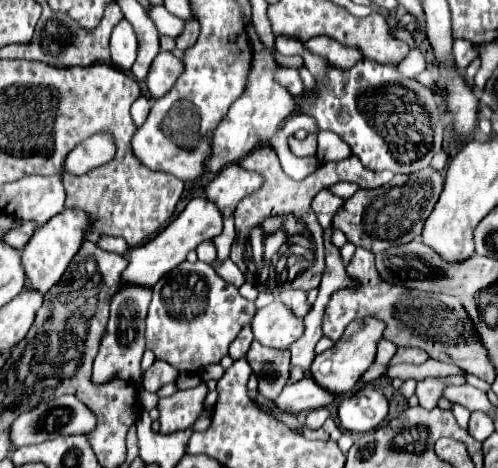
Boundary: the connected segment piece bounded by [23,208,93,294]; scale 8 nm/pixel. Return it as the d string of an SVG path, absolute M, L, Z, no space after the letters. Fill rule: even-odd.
M67 208L67 210L59 212L57 216L53 216L53 220L45 222L43 226L39 226L35 230L31 240L23 248L23 268L31 282L31 288L45 294L53 284L57 284L57 280L61 280L65 268L69 266L69 262L81 248L81 244L87 236L85 228L89 228L91 222L93 220L89 220L89 216L85 216L85 212L81 212L79 208Z

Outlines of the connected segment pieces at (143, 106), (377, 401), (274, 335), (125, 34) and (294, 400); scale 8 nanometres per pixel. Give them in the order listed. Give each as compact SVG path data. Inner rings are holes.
M139 96L133 106L131 106L131 118L137 126L141 126L149 114L149 108L151 108L151 100L147 96Z
M361 388L339 402L339 424L349 432L375 430L389 412L389 400L373 388Z
M271 302L257 310L251 324L255 340L277 350L289 350L291 344L305 332L305 318L297 316L283 302Z
M119 20L119 24L111 32L111 62L129 72L137 58L137 36L129 20Z
M303 378L295 384L287 384L283 392L275 398L275 406L281 412L287 414L297 414L297 412L309 412L317 408L325 408L333 404L339 396L333 396L333 392L325 392L315 380Z

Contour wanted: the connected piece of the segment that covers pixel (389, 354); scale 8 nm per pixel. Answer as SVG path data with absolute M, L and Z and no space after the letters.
M385 339L381 340L379 346L377 346L377 362L387 364L395 356L395 352L397 352L397 346L393 342Z

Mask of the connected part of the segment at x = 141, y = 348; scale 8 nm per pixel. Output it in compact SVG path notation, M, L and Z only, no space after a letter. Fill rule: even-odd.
M123 284L113 300L111 300L111 316L107 322L105 336L101 340L99 354L93 362L93 382L107 382L111 378L123 378L123 380L139 380L141 376L141 356L145 352L145 316L151 302L151 288L137 286L137 284Z

